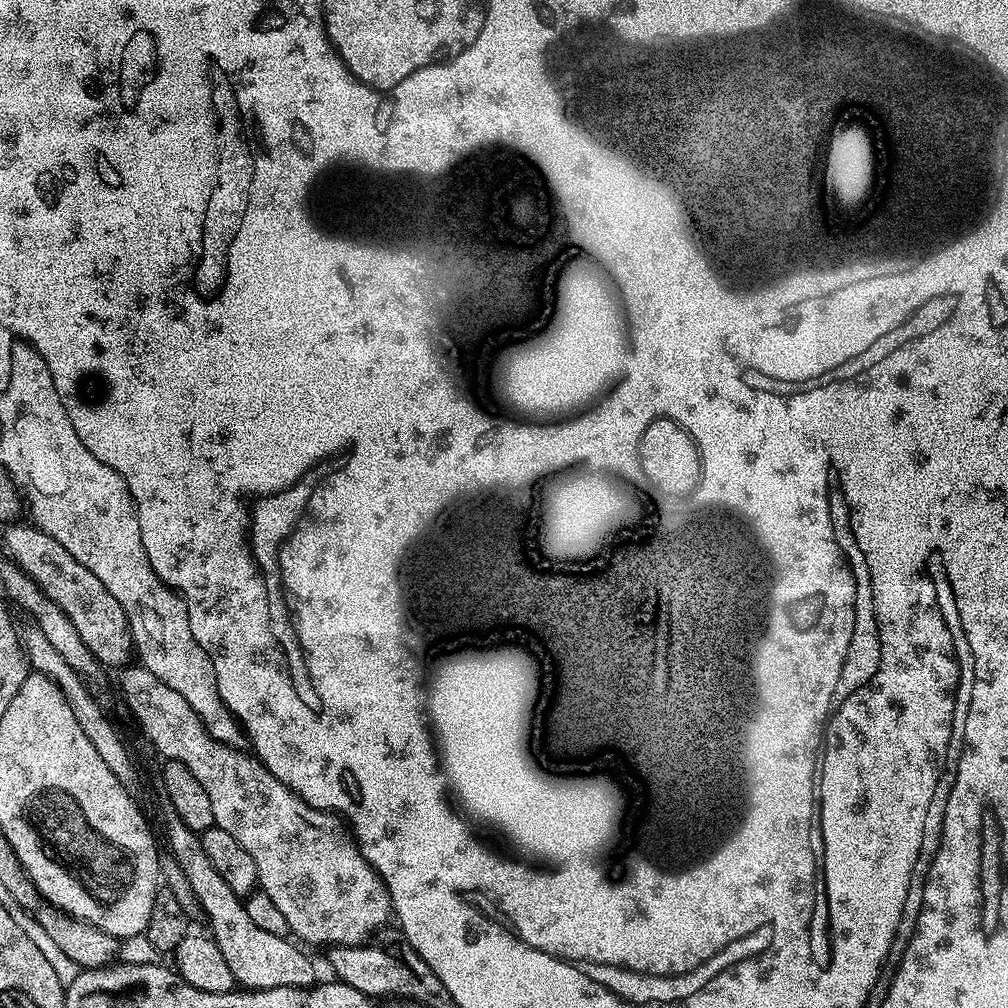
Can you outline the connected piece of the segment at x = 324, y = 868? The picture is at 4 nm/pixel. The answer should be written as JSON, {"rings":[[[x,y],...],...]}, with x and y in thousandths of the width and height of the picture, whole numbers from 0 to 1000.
{"rings":[[[128,658],[118,664],[117,670],[123,698],[131,705],[144,732],[160,746],[163,754],[181,756],[181,760],[187,761],[188,768],[192,768],[192,772],[200,776],[200,784],[204,784],[208,800],[212,804],[213,820],[236,831],[236,835],[240,835],[240,840],[244,842],[244,847],[252,851],[252,859],[256,859],[257,884],[265,887],[268,895],[272,895],[272,899],[280,903],[291,930],[299,929],[303,938],[359,937],[386,916],[390,908],[387,887],[376,867],[363,855],[357,845],[357,838],[338,811],[300,796],[280,776],[276,776],[276,772],[272,772],[253,749],[217,738],[207,729],[192,704],[188,704],[185,692],[181,692],[181,688],[176,688],[174,685],[169,685],[169,681],[161,677],[161,673],[153,673],[153,669],[149,669],[149,665],[145,665],[142,659]]]}

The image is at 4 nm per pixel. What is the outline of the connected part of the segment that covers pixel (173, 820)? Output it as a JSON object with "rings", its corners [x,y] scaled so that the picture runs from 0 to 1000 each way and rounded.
{"rings":[[[168,809],[167,839],[171,849],[175,852],[174,860],[188,875],[190,893],[198,896],[202,909],[206,912],[205,924],[210,934],[220,942],[228,966],[234,971],[234,976],[242,982],[257,980],[275,980],[288,978],[289,980],[304,980],[314,975],[313,960],[310,952],[301,944],[301,939],[293,940],[286,929],[268,927],[258,922],[244,908],[242,893],[220,872],[220,867],[212,863],[208,851],[204,851],[204,843],[200,843],[197,828],[187,822],[175,809]]]}

